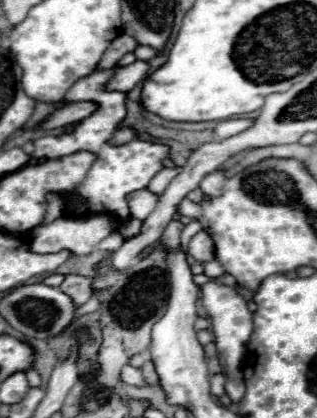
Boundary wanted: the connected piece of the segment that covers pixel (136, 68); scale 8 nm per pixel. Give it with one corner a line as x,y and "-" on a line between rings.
135,61
131,65
127,65
127,67
117,67
115,75
107,81
105,89
107,91
127,93
127,91
131,91
145,77
147,71
149,71
149,65
145,61

